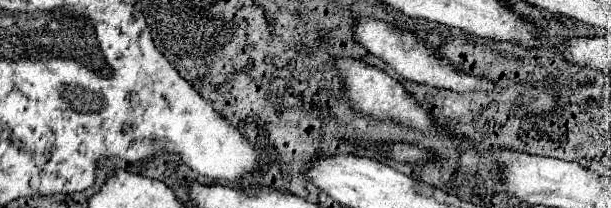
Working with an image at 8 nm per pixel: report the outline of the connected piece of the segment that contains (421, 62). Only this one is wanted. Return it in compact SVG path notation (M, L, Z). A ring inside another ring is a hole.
M359 18L357 24L355 24L355 36L371 54L383 58L387 64L391 64L395 68L395 72L399 76L403 76L407 80L429 84L429 86L437 86L437 88L451 88L451 90L457 90L457 92L493 90L491 82L487 82L483 78L477 78L477 76L471 76L471 74L465 74L465 72L457 72L451 62L449 64L441 62L439 56L429 52L427 46L421 44L419 38L415 34L411 34L411 32L395 30L389 24L383 24L383 22L373 20L373 18Z

